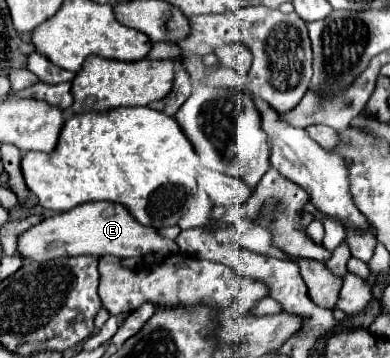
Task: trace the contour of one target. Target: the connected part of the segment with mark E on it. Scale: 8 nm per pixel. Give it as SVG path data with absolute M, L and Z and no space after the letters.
M97 203L97 205L77 205L77 209L71 209L67 213L57 213L53 217L47 217L45 221L39 221L37 225L23 231L17 239L17 255L21 259L31 261L51 261L57 257L79 257L79 255L117 255L117 257L141 257L149 251L155 251L159 255L179 253L179 247L175 241L163 239L155 229L137 225L121 205L109 205L109 203Z

